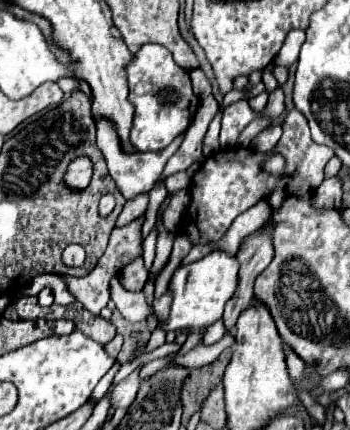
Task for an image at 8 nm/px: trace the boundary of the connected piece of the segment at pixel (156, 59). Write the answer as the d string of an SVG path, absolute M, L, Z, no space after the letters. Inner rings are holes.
M147 43L139 49L139 53L135 53L135 59L129 63L127 77L129 77L129 101L135 105L131 143L139 151L165 149L177 135L189 129L199 107L199 99L191 89L189 73L173 61L167 49Z

